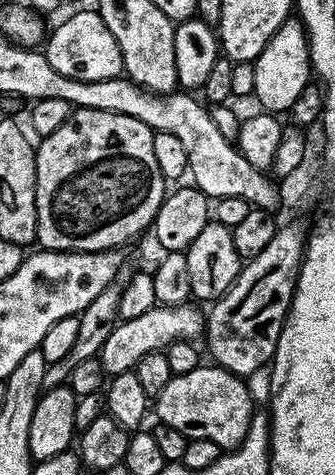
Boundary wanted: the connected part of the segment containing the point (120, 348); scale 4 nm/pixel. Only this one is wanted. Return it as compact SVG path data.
M193 304L183 306L152 306L143 316L135 316L135 320L118 321L116 328L107 336L107 344L103 344L100 352L101 369L112 376L133 370L142 356L164 351L172 342L193 342L200 339L205 332L207 314L204 309L196 310Z

